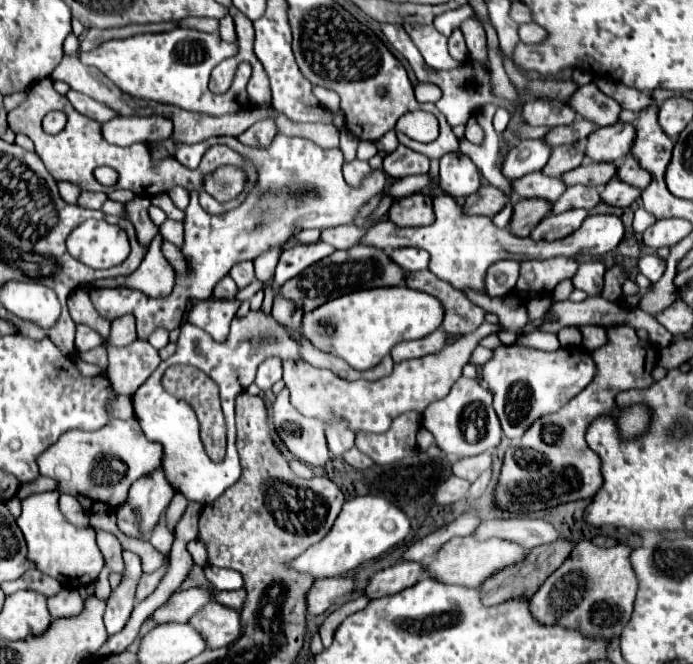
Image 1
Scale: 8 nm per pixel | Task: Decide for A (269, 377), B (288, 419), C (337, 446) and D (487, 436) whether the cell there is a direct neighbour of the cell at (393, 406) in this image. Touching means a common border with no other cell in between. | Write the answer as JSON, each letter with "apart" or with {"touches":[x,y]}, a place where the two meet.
{"A":{"touches":[282,370]},"B":{"touches":[300,411]},"C":{"touches":[342,424]},"D":{"touches":[442,397]}}

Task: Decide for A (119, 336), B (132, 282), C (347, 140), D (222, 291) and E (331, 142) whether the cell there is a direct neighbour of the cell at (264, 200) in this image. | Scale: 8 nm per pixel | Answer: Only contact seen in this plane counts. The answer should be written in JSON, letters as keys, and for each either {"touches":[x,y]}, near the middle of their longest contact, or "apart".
{"A":{"touches":[134,318]},"B":{"touches":[138,290]},"C":{"touches":[342,154]},"D":{"touches":[216,284]},"E":{"touches":[317,144]}}

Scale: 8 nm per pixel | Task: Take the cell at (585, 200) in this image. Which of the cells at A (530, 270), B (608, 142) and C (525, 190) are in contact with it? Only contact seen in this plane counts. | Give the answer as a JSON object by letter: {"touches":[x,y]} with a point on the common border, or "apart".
{"A":"apart","B":"apart","C":{"touches":[560,195]}}

